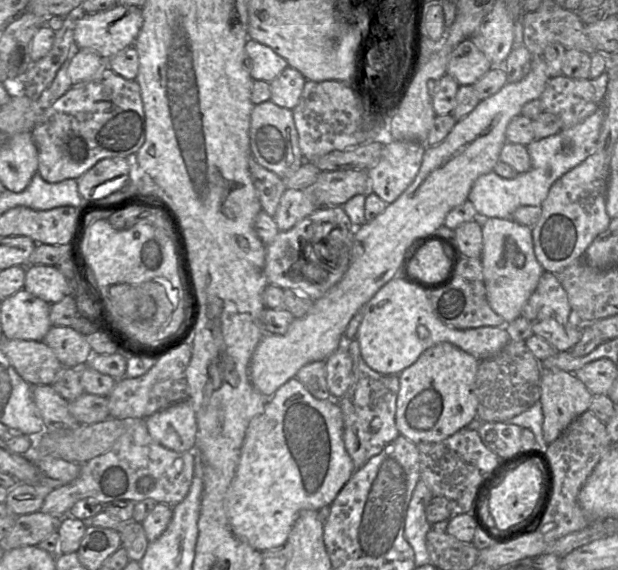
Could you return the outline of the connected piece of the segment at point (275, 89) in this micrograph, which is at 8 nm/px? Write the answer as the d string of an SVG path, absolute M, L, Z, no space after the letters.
M288 66L270 84L270 101L276 105L293 110L301 97L306 79L295 68Z

